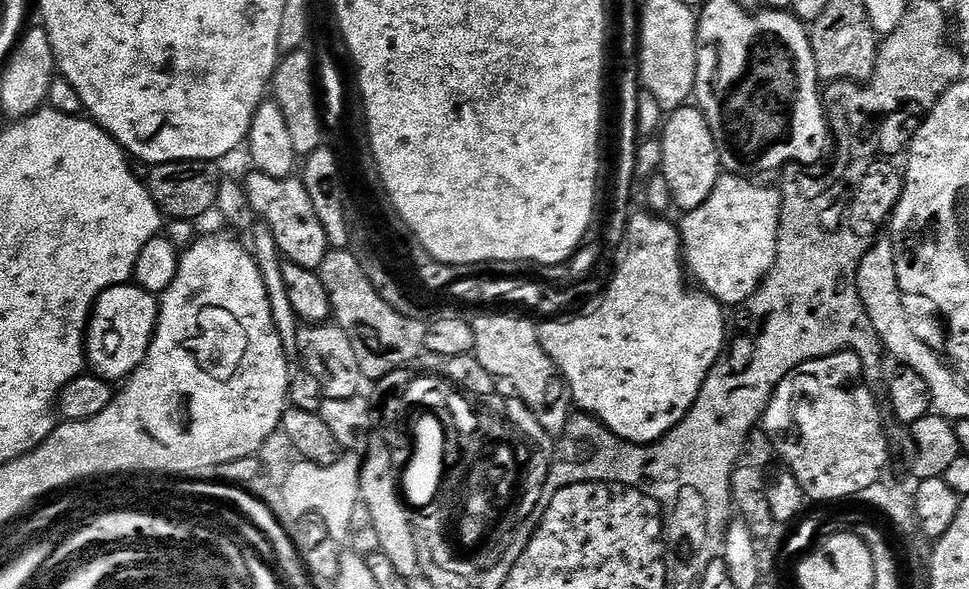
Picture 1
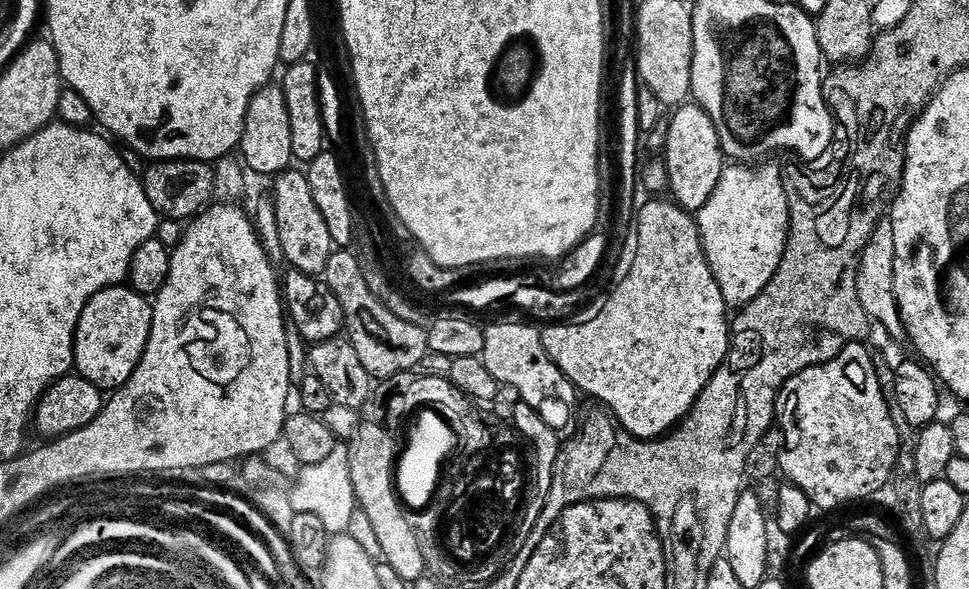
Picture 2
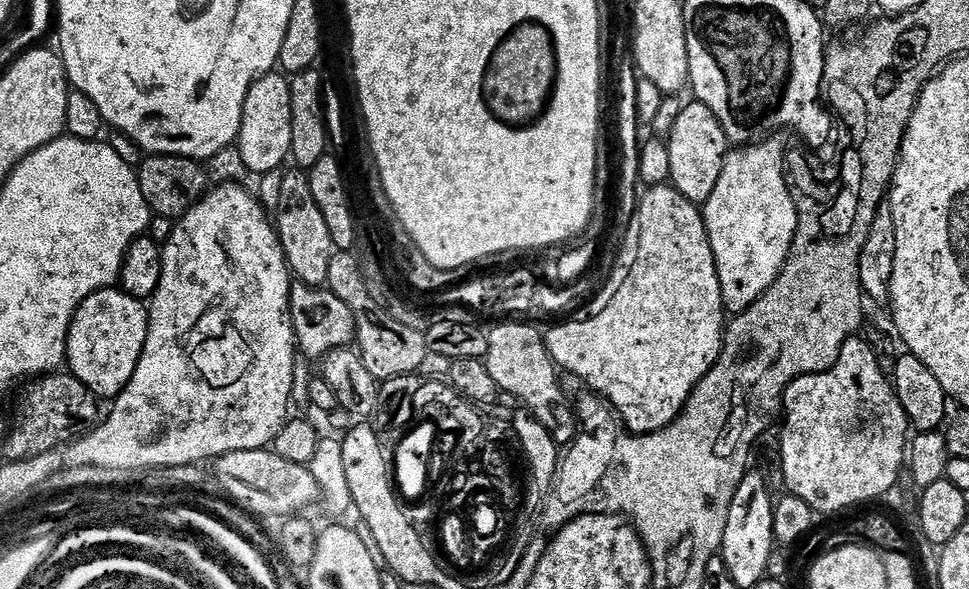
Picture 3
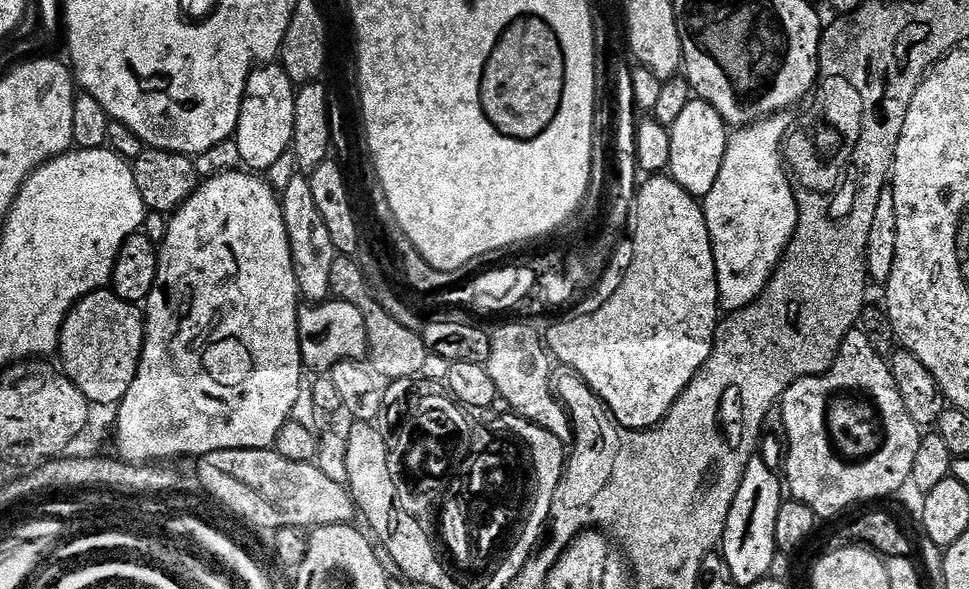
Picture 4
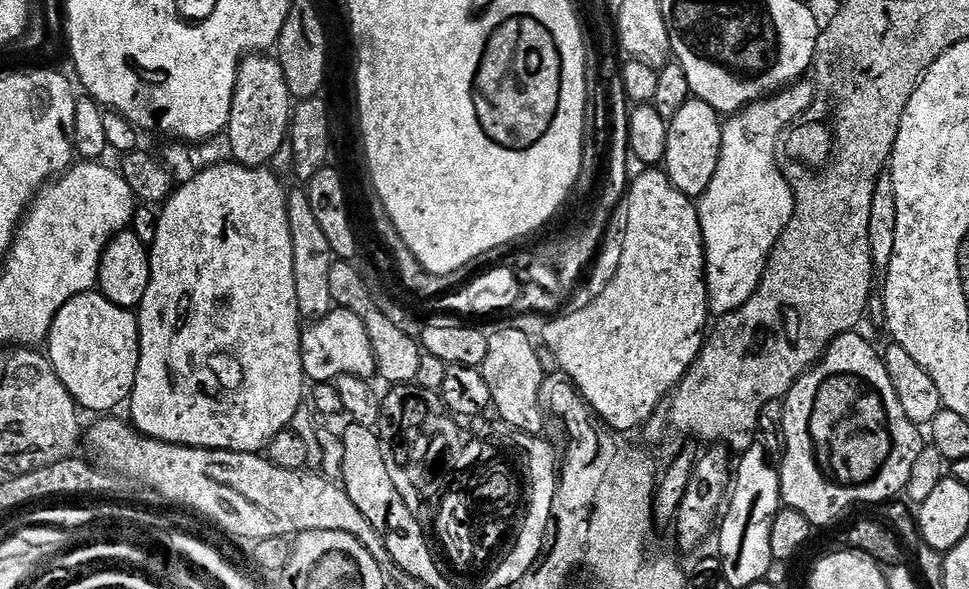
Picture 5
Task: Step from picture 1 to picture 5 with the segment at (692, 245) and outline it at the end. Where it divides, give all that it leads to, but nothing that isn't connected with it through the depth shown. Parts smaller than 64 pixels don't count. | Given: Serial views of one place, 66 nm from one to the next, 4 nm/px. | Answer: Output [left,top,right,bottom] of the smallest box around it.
[702,78,818,313]

